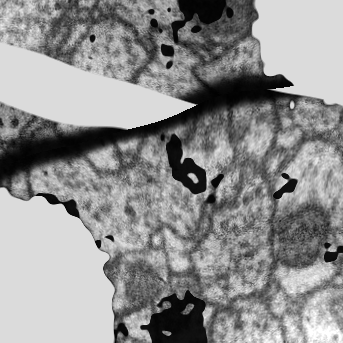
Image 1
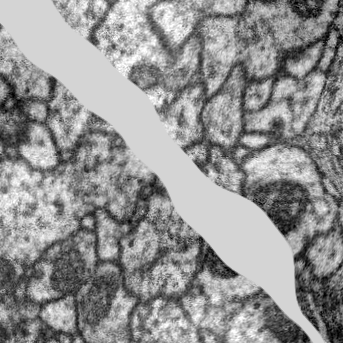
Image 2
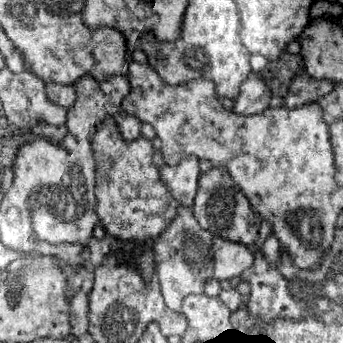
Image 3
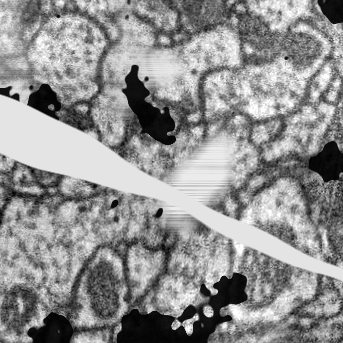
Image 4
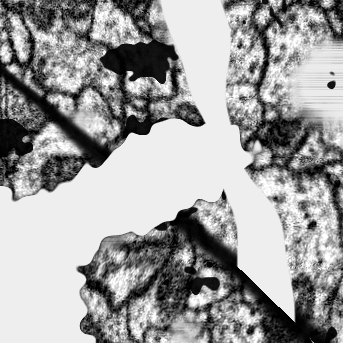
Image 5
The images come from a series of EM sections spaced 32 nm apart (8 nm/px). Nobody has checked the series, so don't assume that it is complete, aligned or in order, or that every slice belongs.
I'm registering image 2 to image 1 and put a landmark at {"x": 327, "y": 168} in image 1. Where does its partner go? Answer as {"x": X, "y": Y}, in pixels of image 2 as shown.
{"x": 296, "y": 161}

